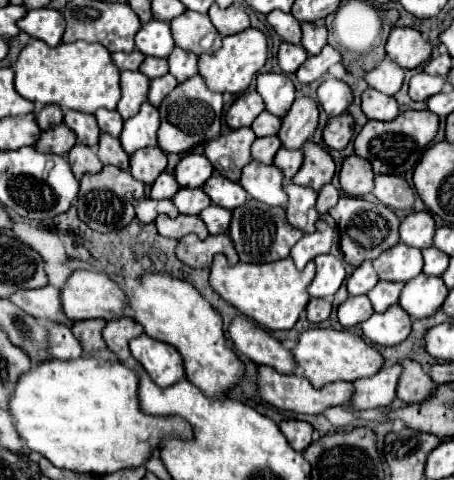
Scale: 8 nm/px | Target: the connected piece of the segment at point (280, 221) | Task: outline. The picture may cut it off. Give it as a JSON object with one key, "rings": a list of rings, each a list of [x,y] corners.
{"rings":[[[249,198],[245,204],[233,210],[229,236],[235,244],[235,250],[241,262],[275,262],[275,260],[287,258],[289,250],[303,234],[285,220],[283,208],[273,208],[273,206],[261,204],[259,200]]]}

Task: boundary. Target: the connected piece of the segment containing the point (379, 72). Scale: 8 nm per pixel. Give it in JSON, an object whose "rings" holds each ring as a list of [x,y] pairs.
{"rings":[[[385,58],[375,70],[365,76],[365,82],[375,90],[393,96],[403,86],[403,68],[391,58]]]}

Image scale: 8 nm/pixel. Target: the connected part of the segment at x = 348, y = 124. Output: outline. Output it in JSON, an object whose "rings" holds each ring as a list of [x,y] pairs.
{"rings":[[[349,112],[329,118],[323,130],[323,142],[327,148],[343,150],[351,138],[353,138],[353,116]]]}

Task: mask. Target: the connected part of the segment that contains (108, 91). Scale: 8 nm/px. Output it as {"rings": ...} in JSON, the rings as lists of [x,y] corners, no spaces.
{"rings":[[[41,40],[27,44],[15,66],[15,88],[33,104],[57,104],[63,110],[79,110],[93,114],[97,108],[115,110],[121,90],[119,90],[119,68],[111,60],[111,52],[103,44],[71,42],[49,48]]]}

